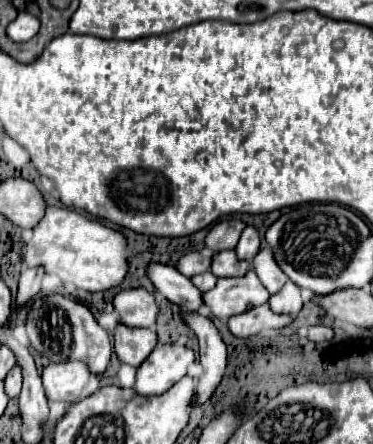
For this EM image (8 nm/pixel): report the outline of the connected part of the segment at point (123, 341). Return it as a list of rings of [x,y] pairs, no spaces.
[[[116,326],[114,332],[114,352],[120,362],[138,368],[156,346],[156,332],[150,328],[126,328]]]

